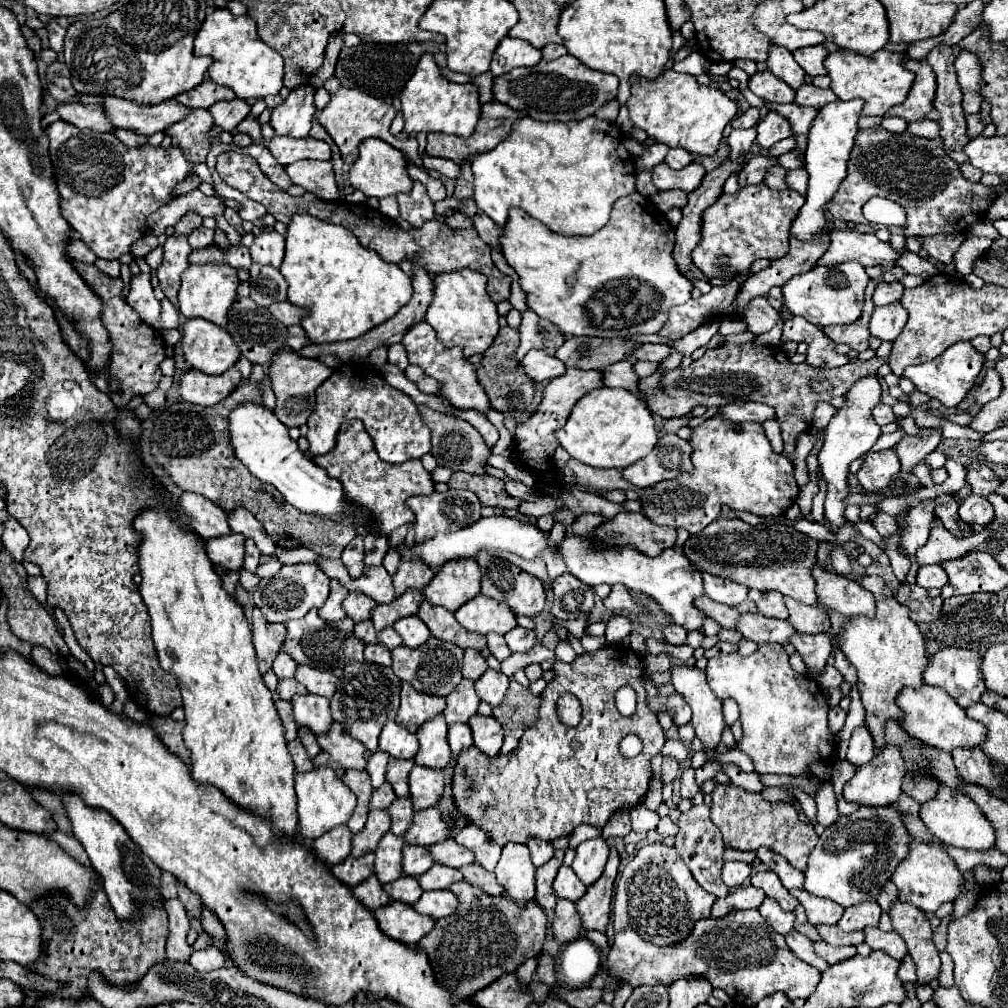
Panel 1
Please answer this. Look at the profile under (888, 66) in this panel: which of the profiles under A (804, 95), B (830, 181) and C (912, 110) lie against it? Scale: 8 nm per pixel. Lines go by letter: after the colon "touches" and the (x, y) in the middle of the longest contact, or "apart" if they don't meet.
A: touches (834, 93)
B: touches (855, 98)
C: touches (910, 87)

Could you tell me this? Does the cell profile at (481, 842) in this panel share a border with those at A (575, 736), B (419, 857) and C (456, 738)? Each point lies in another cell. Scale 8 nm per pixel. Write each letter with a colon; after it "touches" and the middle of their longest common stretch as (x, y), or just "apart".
A: touches (486, 832)
B: apart
C: apart

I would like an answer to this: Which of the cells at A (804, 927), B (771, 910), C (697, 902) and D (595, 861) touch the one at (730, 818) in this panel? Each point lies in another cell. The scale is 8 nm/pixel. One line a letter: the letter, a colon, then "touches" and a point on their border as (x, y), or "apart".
A: apart
B: apart
C: apart
D: apart

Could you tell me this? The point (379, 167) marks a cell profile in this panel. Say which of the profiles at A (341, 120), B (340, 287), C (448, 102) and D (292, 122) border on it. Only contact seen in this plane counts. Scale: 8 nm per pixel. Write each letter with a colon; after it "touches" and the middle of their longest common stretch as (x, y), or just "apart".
A: touches (382, 140)
B: apart
C: apart
D: apart

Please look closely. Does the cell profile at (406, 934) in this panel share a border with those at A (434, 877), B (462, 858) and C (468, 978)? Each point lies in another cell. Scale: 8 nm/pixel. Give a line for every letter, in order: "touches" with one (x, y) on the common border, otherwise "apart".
A: apart
B: apart
C: touches (427, 932)

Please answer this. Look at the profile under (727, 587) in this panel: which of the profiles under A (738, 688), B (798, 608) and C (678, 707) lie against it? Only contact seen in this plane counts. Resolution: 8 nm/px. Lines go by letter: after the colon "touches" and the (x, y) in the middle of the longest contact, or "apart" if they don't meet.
A: apart
B: apart
C: apart

